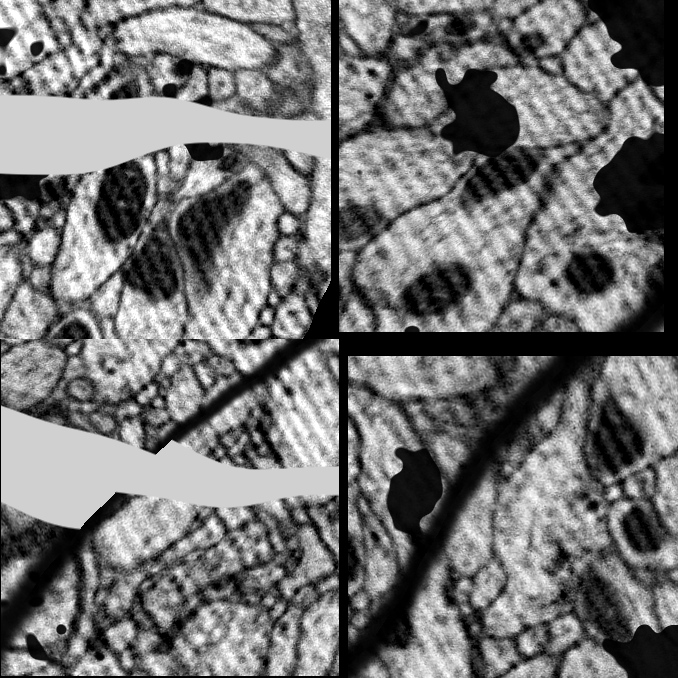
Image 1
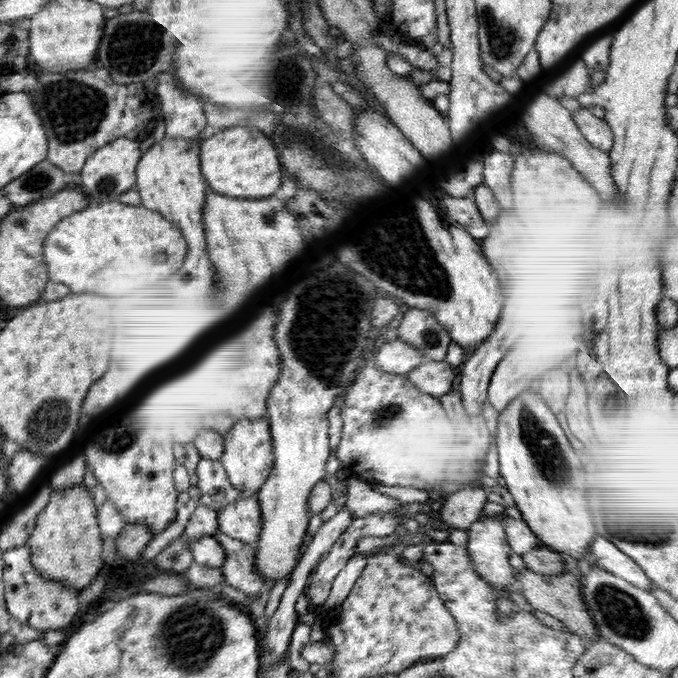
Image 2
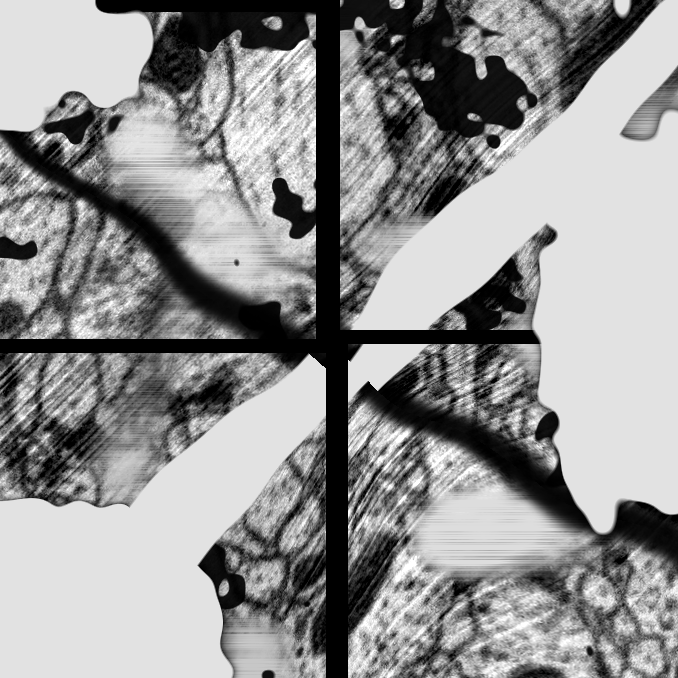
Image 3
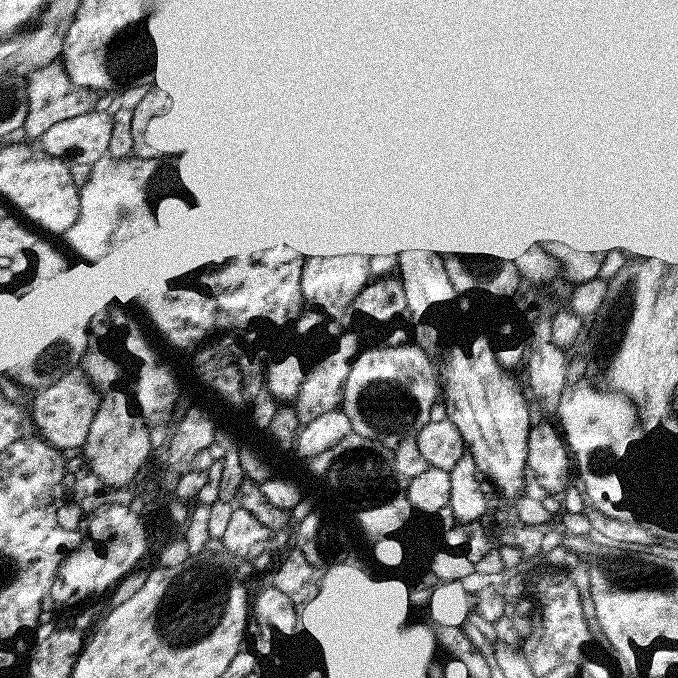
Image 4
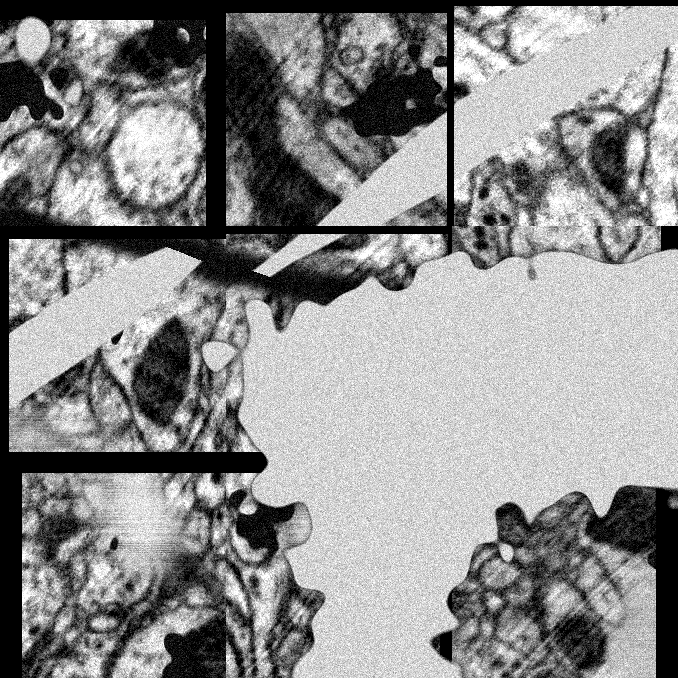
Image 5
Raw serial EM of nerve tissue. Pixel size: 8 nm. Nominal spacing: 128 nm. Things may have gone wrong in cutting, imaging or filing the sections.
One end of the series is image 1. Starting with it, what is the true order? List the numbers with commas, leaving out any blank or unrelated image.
1, 2, 5, 4, 3

